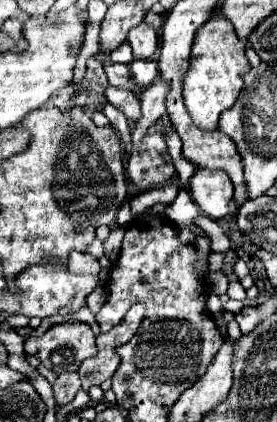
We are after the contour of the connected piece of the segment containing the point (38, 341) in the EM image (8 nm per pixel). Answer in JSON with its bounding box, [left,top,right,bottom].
[24,323,96,375]

